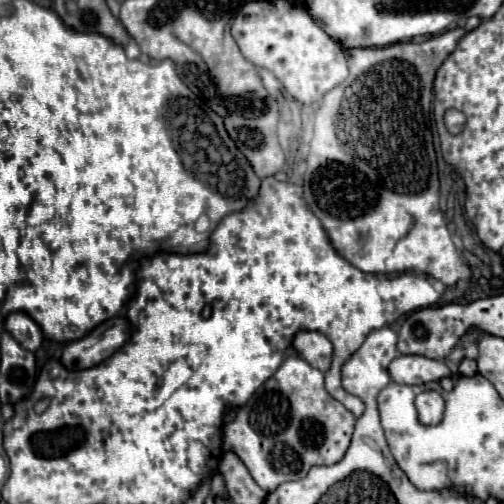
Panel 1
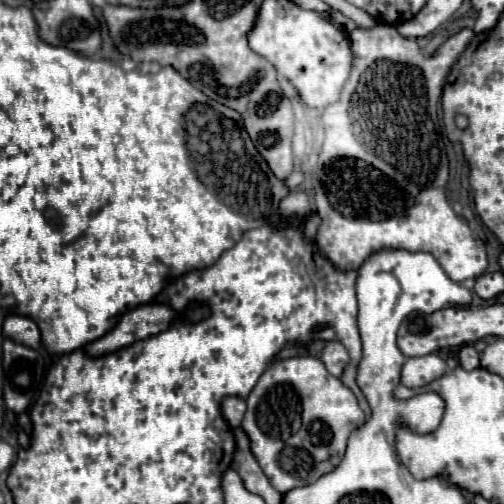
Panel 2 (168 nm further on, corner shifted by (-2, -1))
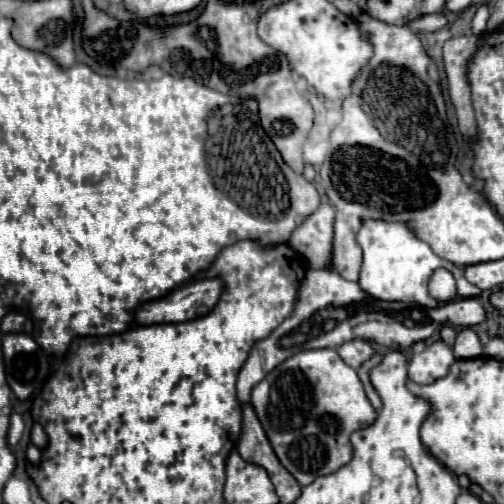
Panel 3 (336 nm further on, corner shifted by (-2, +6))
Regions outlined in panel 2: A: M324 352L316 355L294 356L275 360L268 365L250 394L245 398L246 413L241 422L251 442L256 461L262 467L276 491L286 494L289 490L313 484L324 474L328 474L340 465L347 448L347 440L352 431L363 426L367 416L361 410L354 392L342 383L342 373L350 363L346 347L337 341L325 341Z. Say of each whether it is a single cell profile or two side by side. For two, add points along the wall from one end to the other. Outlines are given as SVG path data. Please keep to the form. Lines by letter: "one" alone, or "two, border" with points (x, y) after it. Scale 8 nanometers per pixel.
A: two, border (319, 355), (327, 371), (340, 377)

